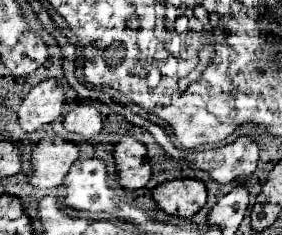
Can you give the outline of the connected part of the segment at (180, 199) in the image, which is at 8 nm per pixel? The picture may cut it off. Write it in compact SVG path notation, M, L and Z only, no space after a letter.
M171 180L153 188L157 206L179 218L191 218L207 202L207 188L199 180Z

